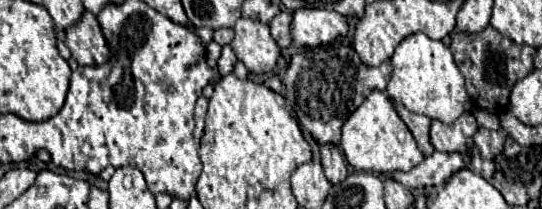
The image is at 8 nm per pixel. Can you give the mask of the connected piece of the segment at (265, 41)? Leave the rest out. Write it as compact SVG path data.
M240 17L234 25L234 33L230 47L250 73L266 73L274 69L276 59L280 57L280 47L272 39L268 25Z

